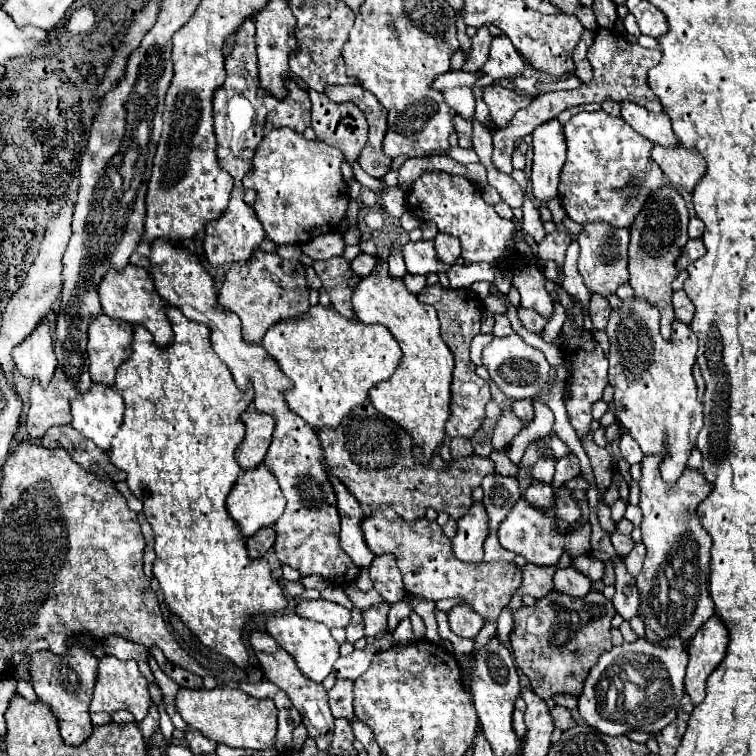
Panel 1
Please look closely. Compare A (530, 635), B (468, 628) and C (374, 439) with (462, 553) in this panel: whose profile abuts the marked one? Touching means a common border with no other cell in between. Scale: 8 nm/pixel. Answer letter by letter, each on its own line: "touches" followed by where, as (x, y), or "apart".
A: apart
B: apart
C: touches (466, 512)

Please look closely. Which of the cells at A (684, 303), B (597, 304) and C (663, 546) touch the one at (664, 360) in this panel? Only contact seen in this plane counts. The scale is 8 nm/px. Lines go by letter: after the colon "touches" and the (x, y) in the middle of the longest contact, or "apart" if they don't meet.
A: touches (682, 322)
B: touches (608, 320)
C: touches (659, 469)

